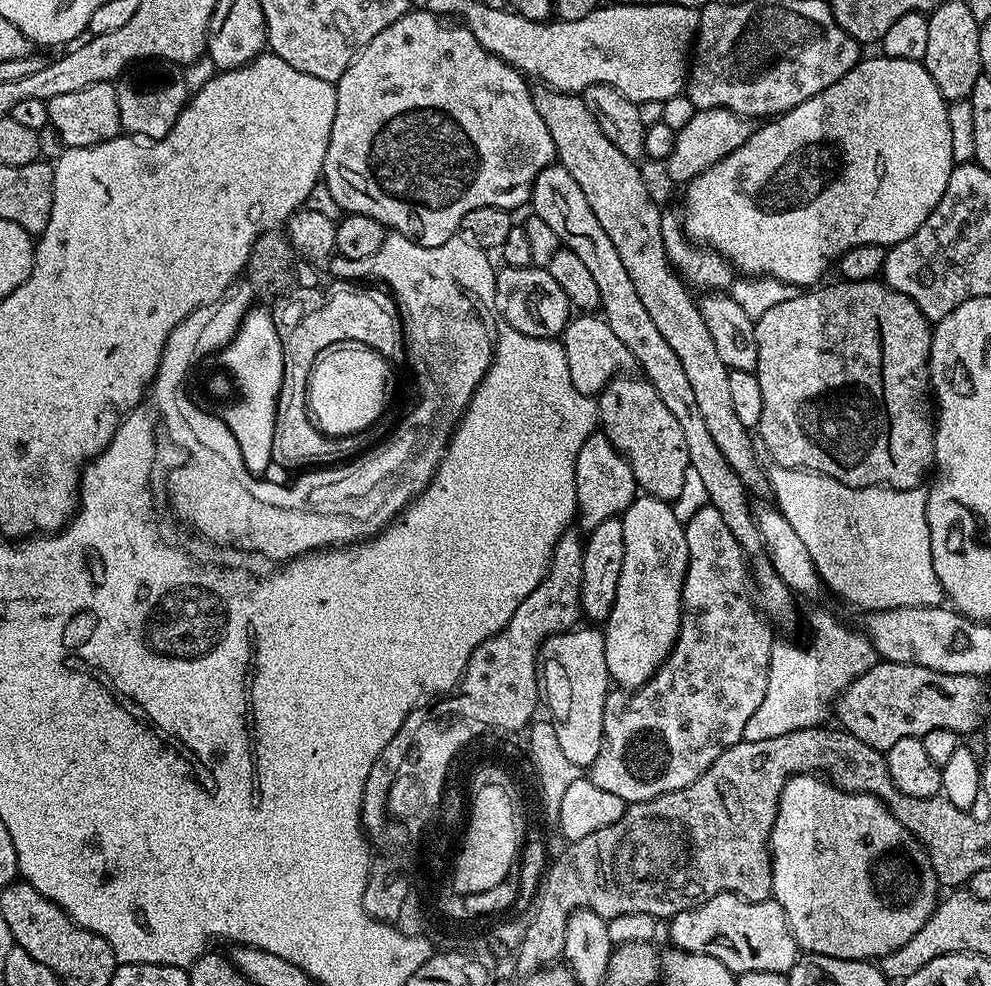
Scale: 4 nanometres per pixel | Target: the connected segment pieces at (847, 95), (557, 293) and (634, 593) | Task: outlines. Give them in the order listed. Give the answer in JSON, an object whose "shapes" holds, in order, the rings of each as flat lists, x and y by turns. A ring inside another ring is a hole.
{"shapes":[[[877,54,869,58,861,59,854,65,834,86,826,86,822,94,814,94,806,102,794,106,794,110,785,112,782,116,769,119,757,127,726,158,715,162,714,165,698,174,686,184,688,193,684,196,684,232,692,240,700,244,709,244,711,251,718,256,724,256,737,273,745,277,772,277,786,284,793,284,797,289,804,290,809,286,825,279,824,271,833,267,834,262,839,261,846,250,854,246,866,246,867,244,883,244,891,246,910,238,926,218,938,206,942,194,946,194,946,182,950,182,950,174,953,170,952,151,950,150,950,122,948,121,948,104,943,94,934,86,934,78,919,60,906,62,902,58,890,58,883,54]],[[504,266,501,269,496,272,496,309,502,318,514,330,530,338,551,340,559,337,574,312,572,301,566,298,566,290,562,290,562,286,558,286,558,282,554,282,543,268]],[[647,494,637,495,622,513,622,538,626,538,626,558,622,558,622,574,618,578,618,594,603,625,606,666,613,685,624,690,640,688,660,668,676,641,680,629,682,586,686,578,688,551,684,524,674,514,671,503]]]}

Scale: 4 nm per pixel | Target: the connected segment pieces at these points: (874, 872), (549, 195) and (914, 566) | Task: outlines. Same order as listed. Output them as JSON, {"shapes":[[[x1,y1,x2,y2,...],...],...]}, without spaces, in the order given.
{"shapes":[[[816,774,789,776,780,795,774,826,768,839,768,847,772,854,771,899,776,900,778,906,782,906,796,943,805,953,833,956,843,960,872,962,881,956,898,950,898,946,906,946,906,942,910,942,910,938,914,938,914,934,918,934,918,930,922,930,924,923,932,917,934,901,937,899,938,881,932,869,928,851,920,845,920,841,914,834,910,834,910,830,906,830,906,826,902,826,902,822,898,822,898,818,894,818,894,814,890,814,890,810,881,800,870,794,843,792,841,788,837,788,835,784]],[[553,162,548,168,544,168,538,178,532,183,531,211,560,239,561,245,568,248,590,270,594,282,600,291,600,307,602,319,608,323,614,335,630,350,633,361,642,371,643,379,648,381,654,390,658,390,658,398,670,409,670,414,682,426,682,434,686,437,686,450,688,451,688,463,698,470,698,478,702,478,702,486,706,486,708,504,730,526,730,530,742,542,747,541,747,536,754,524,754,510,749,504,749,493,743,482,739,480,735,470,727,464,726,458,714,446,714,438,710,438,710,430,706,430,706,422,698,407,698,401,694,399,694,393,690,381,682,370,682,362,674,355,674,350,662,338,658,326,650,322,650,314,638,294,634,294,634,282,630,282,630,274,626,274,626,266,622,266,622,258,618,258,618,250,614,250,614,242,610,242,606,230,602,230,598,218,594,218,594,210,590,210,590,202,586,202,586,194,582,194,578,182,570,178,570,174,559,162]],[[787,468,784,509,780,511,806,542,823,587,868,612,887,608,934,608,945,599,934,574,930,526,926,518,928,489,848,488,829,476]]]}

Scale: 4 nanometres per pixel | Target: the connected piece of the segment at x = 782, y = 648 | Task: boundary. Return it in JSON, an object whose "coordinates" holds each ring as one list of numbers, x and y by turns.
{"coordinates":[[836,620,814,621,812,637,801,648,788,640,777,639,770,654,766,694,750,722,746,722,743,739,746,742,766,742,766,738,778,738,799,728,823,725,836,697,850,686,850,682,866,674,877,660,874,646,863,631,851,632]]}

